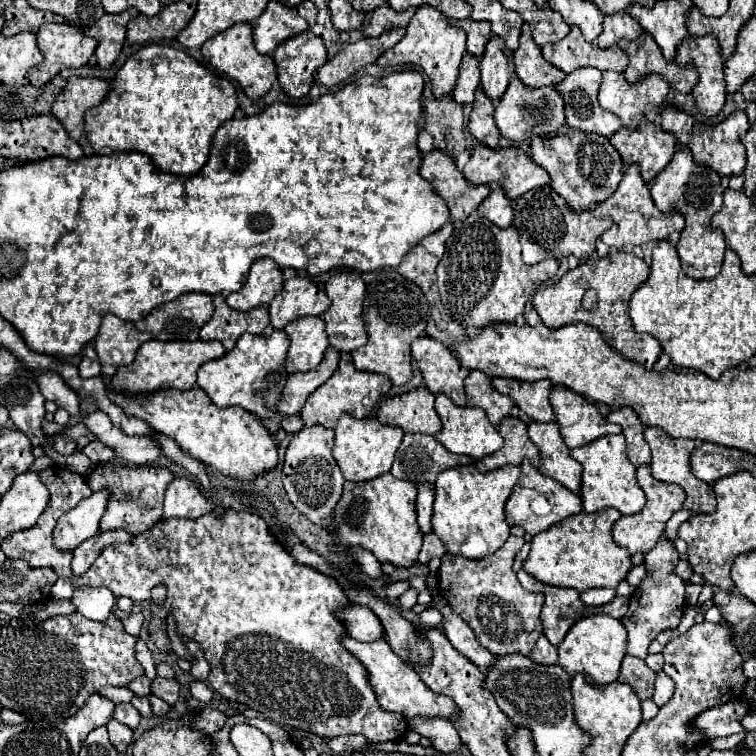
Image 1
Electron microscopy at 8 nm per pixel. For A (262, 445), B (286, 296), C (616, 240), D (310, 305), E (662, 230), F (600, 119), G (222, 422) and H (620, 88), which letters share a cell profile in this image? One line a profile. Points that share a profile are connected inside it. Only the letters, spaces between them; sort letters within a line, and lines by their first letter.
A G
B D
C E
F
H

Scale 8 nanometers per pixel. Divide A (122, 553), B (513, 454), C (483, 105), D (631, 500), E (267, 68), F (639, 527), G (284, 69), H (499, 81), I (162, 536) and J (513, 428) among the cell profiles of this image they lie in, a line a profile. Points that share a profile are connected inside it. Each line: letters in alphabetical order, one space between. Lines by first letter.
A I
B J
C
D
E
F
G
H

